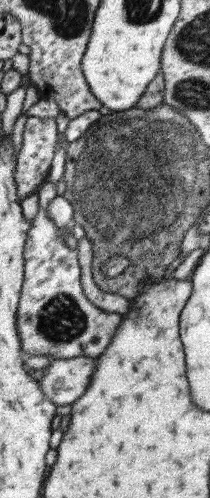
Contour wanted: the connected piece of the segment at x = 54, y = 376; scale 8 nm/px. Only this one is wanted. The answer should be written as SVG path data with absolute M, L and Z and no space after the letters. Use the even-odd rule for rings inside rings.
M72 357L71 359L57 359L44 368L44 375L41 381L38 381L47 400L50 400L55 406L71 405L85 393L94 372L94 365L97 357Z

